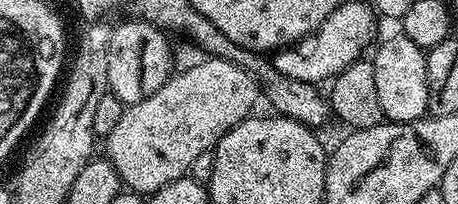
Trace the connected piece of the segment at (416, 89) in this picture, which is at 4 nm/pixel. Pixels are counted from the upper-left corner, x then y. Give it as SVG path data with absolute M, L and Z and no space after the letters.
M402 34L389 37L379 49L377 48L374 49L376 52L371 65L384 117L392 124L424 119L429 112L427 52L419 48L417 42L409 42L409 38Z

